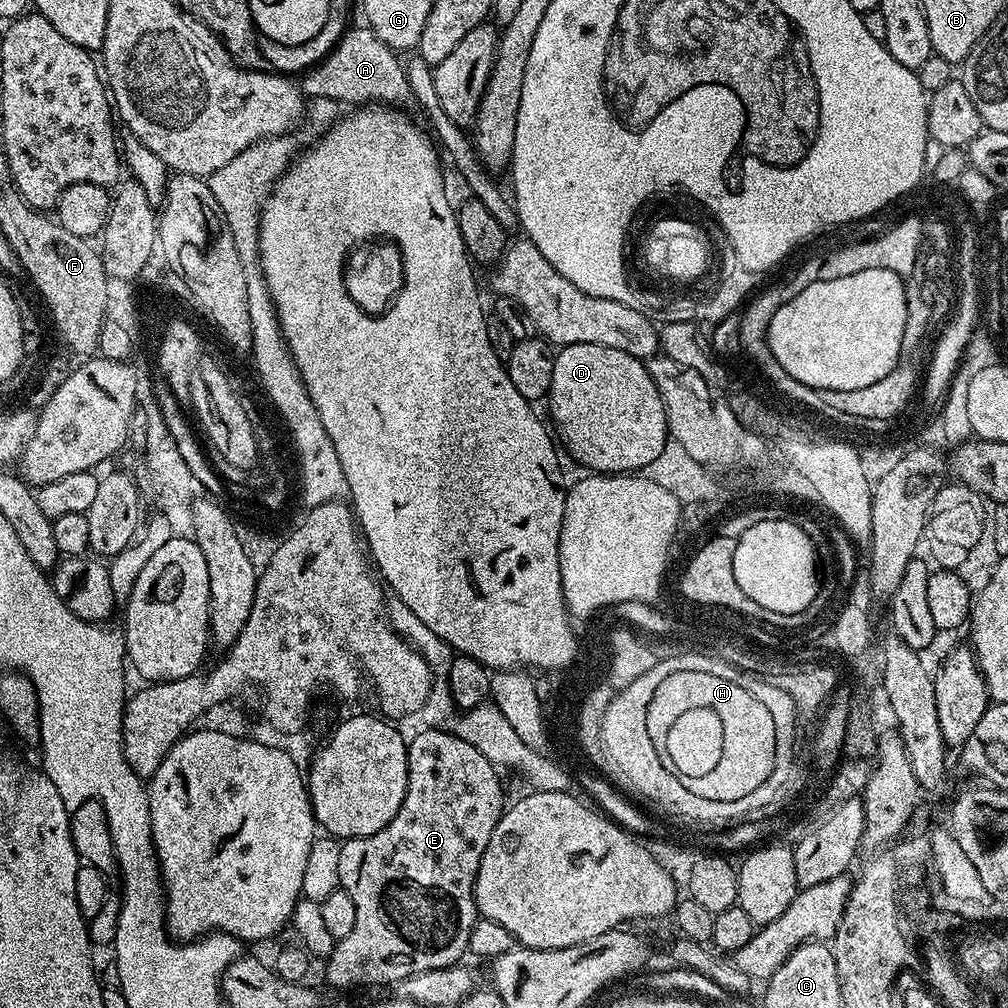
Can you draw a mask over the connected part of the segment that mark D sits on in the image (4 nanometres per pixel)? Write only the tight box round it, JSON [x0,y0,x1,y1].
[546,344,670,474]

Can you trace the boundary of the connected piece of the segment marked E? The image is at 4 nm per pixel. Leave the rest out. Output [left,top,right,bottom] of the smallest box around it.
[331,727,506,986]

